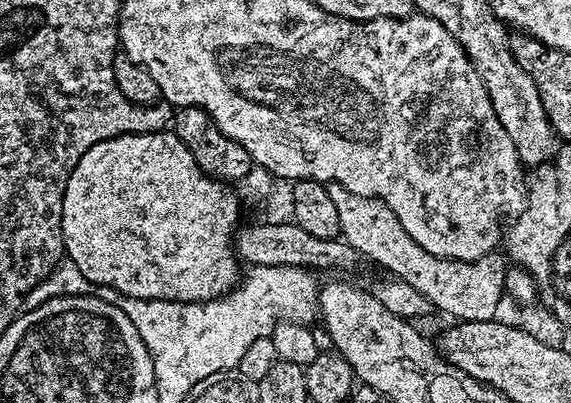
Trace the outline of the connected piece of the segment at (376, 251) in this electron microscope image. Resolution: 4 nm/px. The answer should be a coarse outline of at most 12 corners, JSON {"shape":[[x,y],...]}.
{"shape":[[328,190],[340,237],[457,322],[492,322],[507,262],[431,256],[378,198]]}

